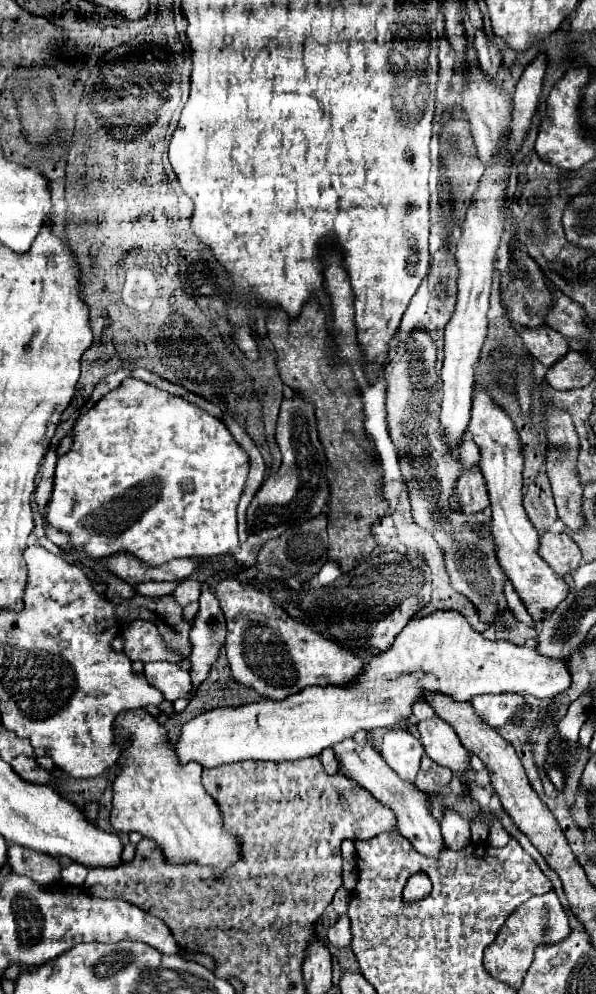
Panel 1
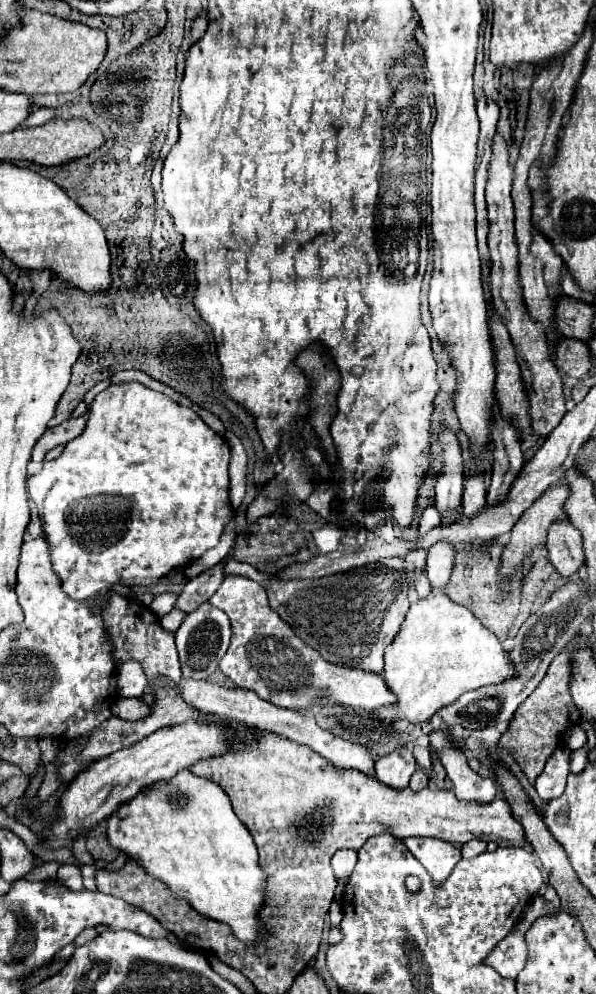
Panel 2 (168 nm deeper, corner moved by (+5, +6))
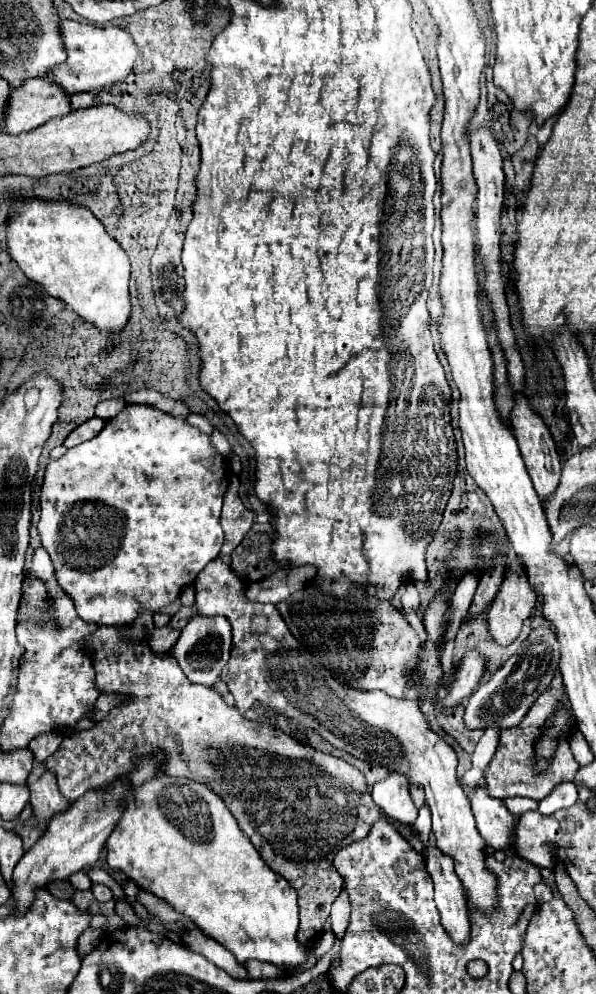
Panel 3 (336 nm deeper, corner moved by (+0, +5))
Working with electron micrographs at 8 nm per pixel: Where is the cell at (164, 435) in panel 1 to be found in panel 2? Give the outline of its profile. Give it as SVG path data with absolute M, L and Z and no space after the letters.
M135 381L109 385L107 389L103 389L95 397L95 401L87 407L85 431L79 437L75 437L73 441L69 441L57 459L45 461L43 469L35 477L29 477L29 481L27 481L29 497L39 509L45 539L51 547L53 569L57 571L65 593L71 599L83 601L83 599L97 595L97 591L101 591L105 587L109 589L115 583L153 585L163 575L171 573L177 567L185 567L187 563L199 559L205 551L213 549L219 543L219 539L221 539L221 535L233 515L233 509L229 505L229 457L231 457L231 453L229 453L227 441L219 433L215 433L209 425L205 425L205 421L191 407L183 407L183 405L175 403L173 399L169 399L167 395L157 393L141 383L135 383Z

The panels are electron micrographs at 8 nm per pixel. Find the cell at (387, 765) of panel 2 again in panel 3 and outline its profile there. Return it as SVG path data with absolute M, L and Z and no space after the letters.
M392 772L386 780L374 784L372 800L374 804L378 804L378 808L384 812L386 818L406 826L416 822L418 810L410 800L410 792L404 776L394 776Z

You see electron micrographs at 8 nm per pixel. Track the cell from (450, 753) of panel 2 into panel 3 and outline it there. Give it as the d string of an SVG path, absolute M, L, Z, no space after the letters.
M478 788L472 796L472 812L478 824L478 832L482 834L486 846L494 850L502 850L506 854L512 852L514 844L514 816L506 810L502 800L494 800L486 796L484 788Z

